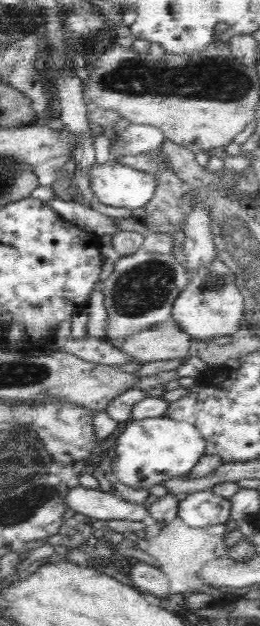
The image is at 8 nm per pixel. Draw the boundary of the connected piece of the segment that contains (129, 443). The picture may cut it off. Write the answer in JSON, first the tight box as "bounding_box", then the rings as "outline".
{"bounding_box":[113,415,207,489],"outline":[[[169,415],[135,419],[116,439],[117,460],[113,462],[114,480],[133,488],[148,489],[173,476],[191,472],[207,452],[207,437],[195,425]]]}

